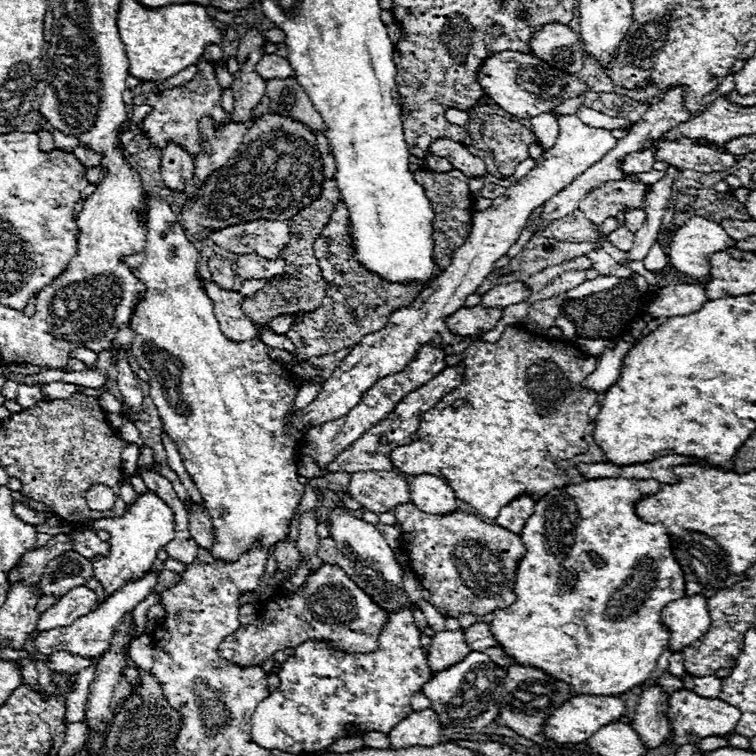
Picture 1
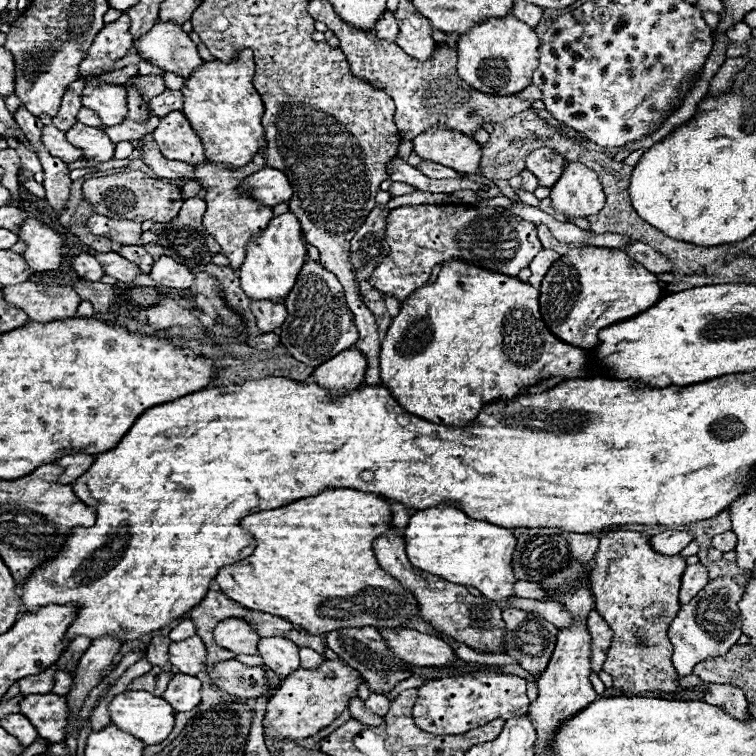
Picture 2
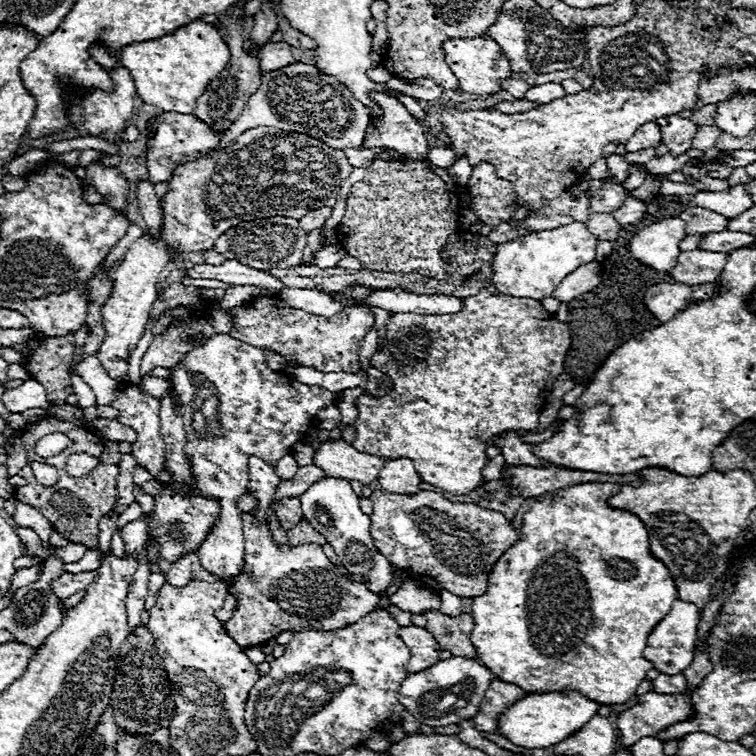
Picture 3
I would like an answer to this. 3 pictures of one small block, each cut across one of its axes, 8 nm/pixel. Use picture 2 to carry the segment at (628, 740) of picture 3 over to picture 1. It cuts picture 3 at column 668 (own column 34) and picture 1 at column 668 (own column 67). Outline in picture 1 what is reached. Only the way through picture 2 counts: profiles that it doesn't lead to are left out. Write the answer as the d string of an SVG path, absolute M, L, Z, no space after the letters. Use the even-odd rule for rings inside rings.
M678 690L670 694L670 706L668 706L668 722L670 722L670 736L672 742L682 744L694 744L698 738L706 736L722 736L734 732L736 722L740 720L742 712L718 698L702 698L690 690Z

